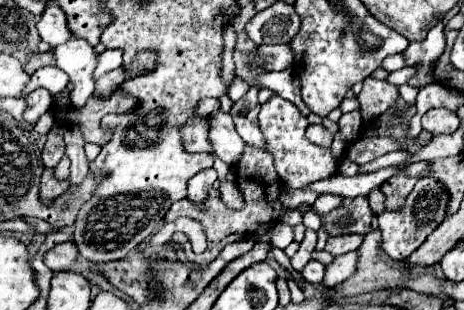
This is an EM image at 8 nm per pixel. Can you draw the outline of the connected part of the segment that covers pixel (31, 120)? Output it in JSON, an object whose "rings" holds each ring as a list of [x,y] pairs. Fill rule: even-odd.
{"rings":[[[37,89],[33,91],[31,95],[27,95],[27,109],[23,113],[23,119],[25,123],[29,125],[35,125],[39,121],[39,117],[49,111],[49,105],[51,105],[51,93],[45,91],[45,89]]]}

